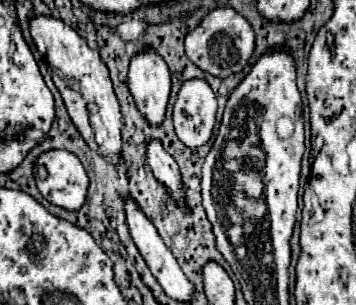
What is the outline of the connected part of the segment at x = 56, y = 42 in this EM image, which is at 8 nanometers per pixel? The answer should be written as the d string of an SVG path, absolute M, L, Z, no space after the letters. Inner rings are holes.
M51 16L31 18L31 36L35 40L35 46L43 54L45 62L49 64L53 82L55 82L57 90L61 92L63 102L69 110L69 116L71 116L75 128L79 130L79 134L83 136L83 140L87 142L87 146L91 150L95 150L97 154L101 154L103 158L107 158L107 156L117 158L117 162L123 164L121 108L119 108L119 100L111 86L109 70L103 64L99 52L91 50L87 46L85 38L81 38L71 26L63 24L57 18L51 18Z

